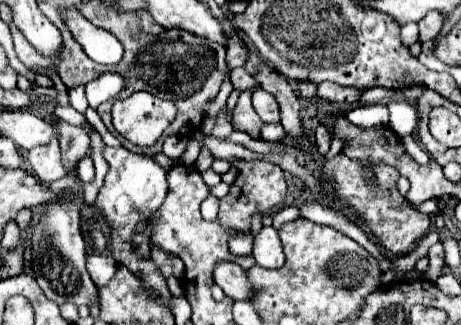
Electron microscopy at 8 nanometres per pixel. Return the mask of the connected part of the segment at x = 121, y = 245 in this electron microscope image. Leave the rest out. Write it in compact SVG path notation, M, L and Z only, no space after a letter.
M123 146L117 148L105 148L103 150L105 160L109 162L109 174L105 176L105 184L99 190L97 196L97 204L101 206L107 222L111 224L111 244L109 244L109 252L111 256L117 260L117 264L127 266L133 274L137 274L141 278L141 282L145 282L145 286L149 286L149 290L153 290L153 294L161 296L161 300L169 306L169 288L165 278L159 274L157 266L151 260L143 260L141 256L137 256L133 250L135 246L129 244L129 238L135 234L135 226L141 220L149 220L149 216L153 214L153 210L157 210L167 194L167 170L163 166L159 166L153 158L143 156L143 154L135 154L129 152Z

